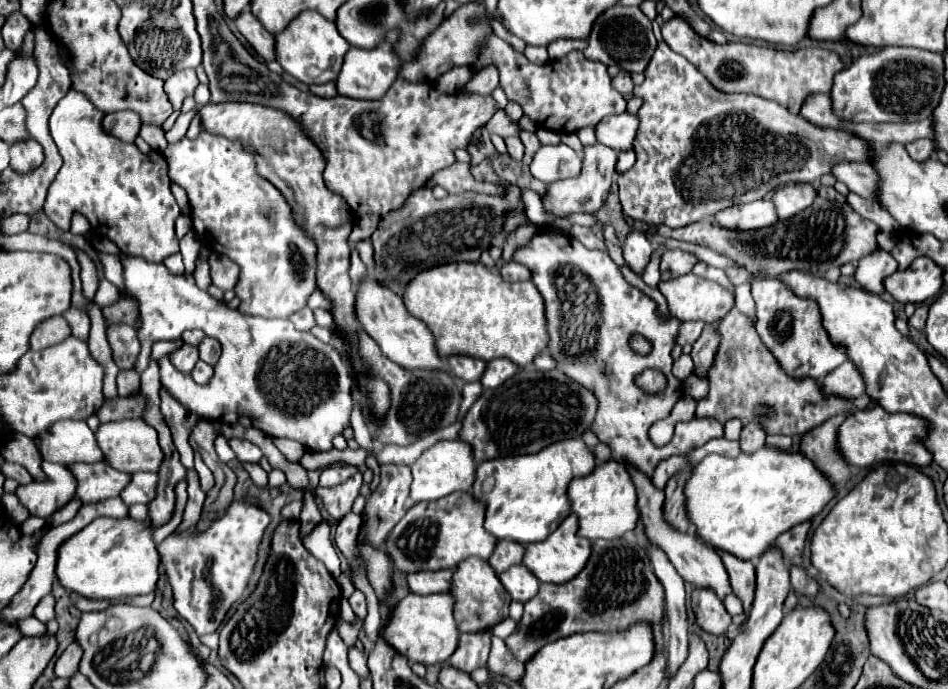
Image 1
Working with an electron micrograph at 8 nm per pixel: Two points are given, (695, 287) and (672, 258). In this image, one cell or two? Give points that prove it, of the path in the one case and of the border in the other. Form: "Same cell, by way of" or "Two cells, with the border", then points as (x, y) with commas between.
Two cells, with the border (661, 281), (672, 280), (673, 278), (678, 278), (679, 276), (684, 276), (685, 274), (691, 273)

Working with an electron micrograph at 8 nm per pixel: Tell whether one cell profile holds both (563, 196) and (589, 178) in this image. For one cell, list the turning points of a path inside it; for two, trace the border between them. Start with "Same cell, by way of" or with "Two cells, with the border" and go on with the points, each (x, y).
Same cell, by way of (578, 192)

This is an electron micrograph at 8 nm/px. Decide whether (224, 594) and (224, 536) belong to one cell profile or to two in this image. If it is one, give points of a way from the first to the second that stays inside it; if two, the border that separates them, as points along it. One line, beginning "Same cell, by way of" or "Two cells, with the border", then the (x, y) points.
Same cell, by way of (223, 564)

